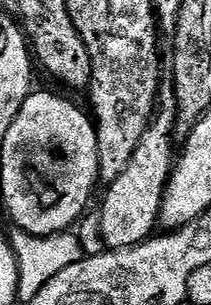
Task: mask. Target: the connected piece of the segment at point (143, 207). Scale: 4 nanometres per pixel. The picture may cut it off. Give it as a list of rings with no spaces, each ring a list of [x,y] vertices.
[[[162,88],[159,94],[159,108],[150,123],[131,163],[119,175],[119,179],[108,182],[105,198],[101,201],[101,230],[105,239],[106,250],[126,249],[154,236],[161,219],[161,204],[165,198],[165,188],[169,186],[169,177],[173,173],[175,153],[173,157],[174,133],[177,127],[177,97],[172,88]]]

